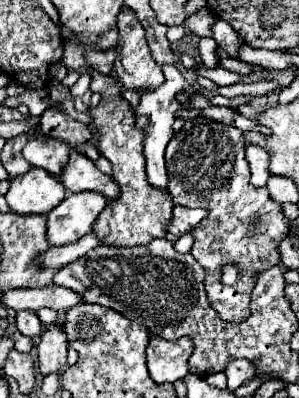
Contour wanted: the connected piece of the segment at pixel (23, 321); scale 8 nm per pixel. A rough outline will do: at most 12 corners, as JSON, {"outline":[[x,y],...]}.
{"outline":[[34,312],[16,314],[16,326],[24,336],[40,334],[40,320]]}

